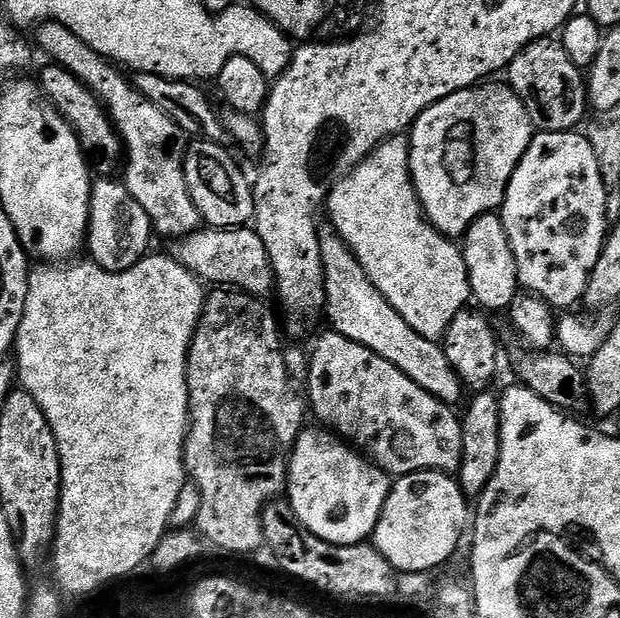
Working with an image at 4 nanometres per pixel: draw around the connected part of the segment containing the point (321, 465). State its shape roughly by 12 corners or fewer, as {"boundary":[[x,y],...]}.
{"boundary":[[304,429],[285,499],[335,546],[375,534],[392,476]]}

